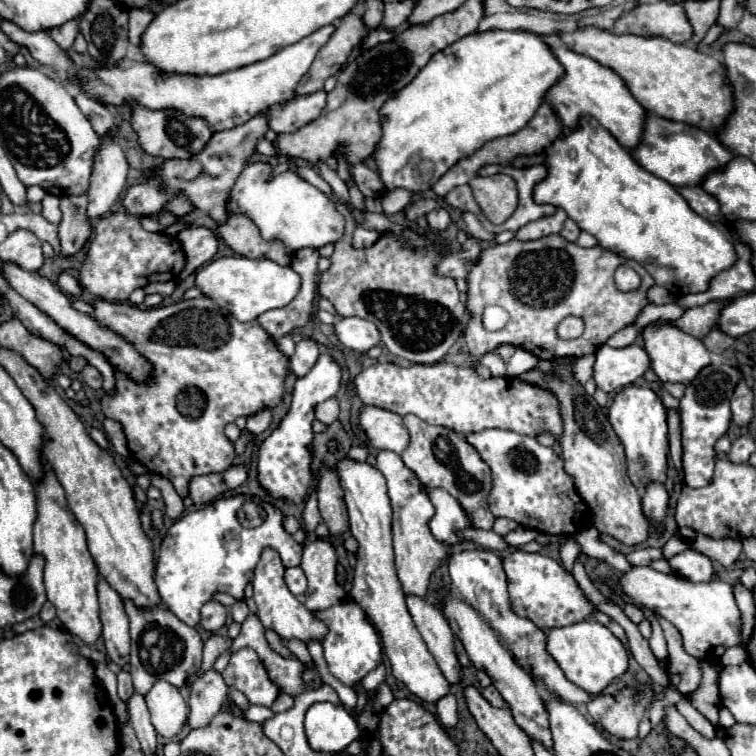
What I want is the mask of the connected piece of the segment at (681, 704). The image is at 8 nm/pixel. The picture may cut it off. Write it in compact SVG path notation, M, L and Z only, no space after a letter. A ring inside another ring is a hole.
M682 697L682 699L676 703L676 709L684 715L684 719L686 719L702 737L706 737L706 739L714 739L714 737L716 737L716 729L712 727L712 723L710 723L700 711L696 711L686 697Z

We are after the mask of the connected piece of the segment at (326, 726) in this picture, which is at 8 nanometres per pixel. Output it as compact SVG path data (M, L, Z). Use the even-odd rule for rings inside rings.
M314 703L306 711L306 737L314 751L342 751L354 739L358 739L360 729L356 719L342 707L334 703Z

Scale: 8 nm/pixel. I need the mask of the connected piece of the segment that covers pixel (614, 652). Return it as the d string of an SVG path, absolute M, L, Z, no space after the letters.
M586 619L568 627L556 627L548 631L548 653L558 661L566 677L592 695L598 695L612 679L620 677L628 669L628 653L624 645L612 635L608 627L594 619Z

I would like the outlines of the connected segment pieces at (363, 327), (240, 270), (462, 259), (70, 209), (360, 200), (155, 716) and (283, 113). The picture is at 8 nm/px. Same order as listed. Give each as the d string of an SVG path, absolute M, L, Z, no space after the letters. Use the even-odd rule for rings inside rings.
M344 317L334 325L334 329L336 329L340 343L348 349L358 351L358 353L366 353L372 347L380 345L380 331L368 319Z
M230 255L214 259L196 273L196 287L202 295L214 299L222 309L230 311L238 321L254 321L270 309L286 307L300 291L300 275L292 267L282 267L270 259L248 259L242 255Z
M468 237L460 251L444 257L440 261L440 265L436 265L436 275L452 277L452 279L464 277L470 271L470 267L476 263L480 249L482 249L480 243L476 239L472 239L472 237Z
M72 195L62 197L60 209L62 209L62 221L60 221L60 243L62 243L62 255L74 257L88 241L92 233L92 223L86 215L88 199L86 195Z
M346 181L346 185L348 185L348 193L350 193L350 201L352 201L352 205L358 207L358 209L364 209L364 195L362 195L360 189L356 187L356 183L354 183L354 181L352 181L352 183Z
M156 681L146 693L146 705L152 715L152 725L162 737L174 737L186 723L188 705L180 691L168 681Z
M316 91L306 97L294 97L284 105L274 105L264 113L276 133L292 133L314 121L326 105L326 91Z

